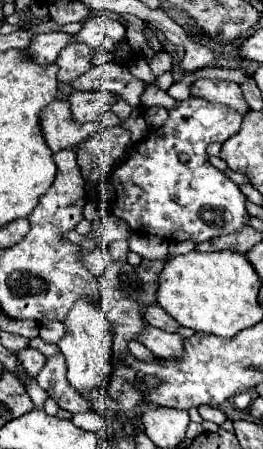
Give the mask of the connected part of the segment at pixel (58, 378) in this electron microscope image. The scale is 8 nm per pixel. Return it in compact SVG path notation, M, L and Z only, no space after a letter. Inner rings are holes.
M57 354L53 358L47 358L45 368L37 376L37 382L49 394L49 398L53 398L63 410L67 410L67 412L87 412L89 402L85 398L81 398L71 388L65 374L67 374L65 372L65 360L63 360L61 354Z

